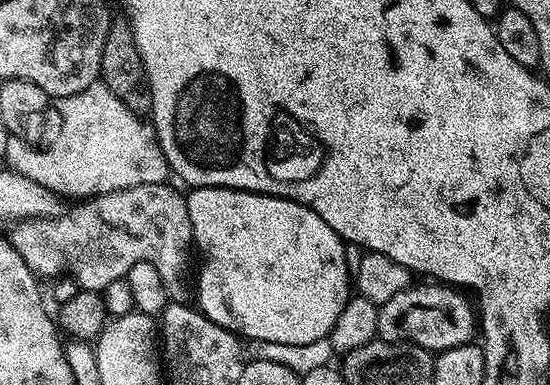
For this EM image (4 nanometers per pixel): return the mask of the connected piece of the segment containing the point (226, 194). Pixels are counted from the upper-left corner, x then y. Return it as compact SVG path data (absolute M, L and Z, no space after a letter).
M218 185L195 187L190 192L186 194L186 198L191 224L191 240L198 256L199 253L203 256L203 262L199 265L199 302L197 302L199 312L204 313L213 323L234 330L240 338L251 343L268 341L269 343L301 345L330 338L331 328L337 323L337 315L345 311L345 303L353 296L353 277L349 269L347 273L348 246L343 238L337 235L337 231L333 231L333 227L329 227L329 223L325 223L325 219L321 219L317 211L296 201L290 201L288 197L272 197L270 193L250 193L247 189L220 189Z

